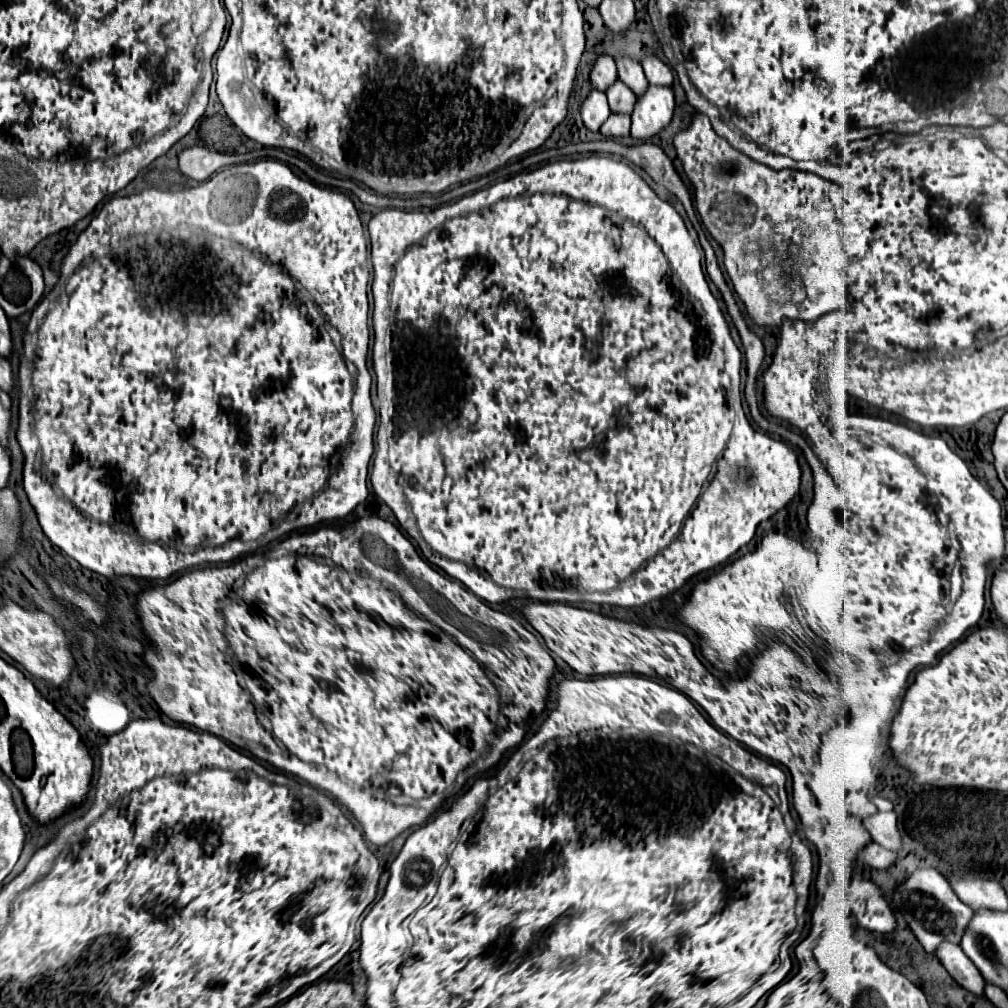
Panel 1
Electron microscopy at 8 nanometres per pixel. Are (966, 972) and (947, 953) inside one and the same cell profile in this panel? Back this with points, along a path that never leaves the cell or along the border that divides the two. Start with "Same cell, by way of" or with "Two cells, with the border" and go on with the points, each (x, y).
Same cell, by way of (958, 960)

